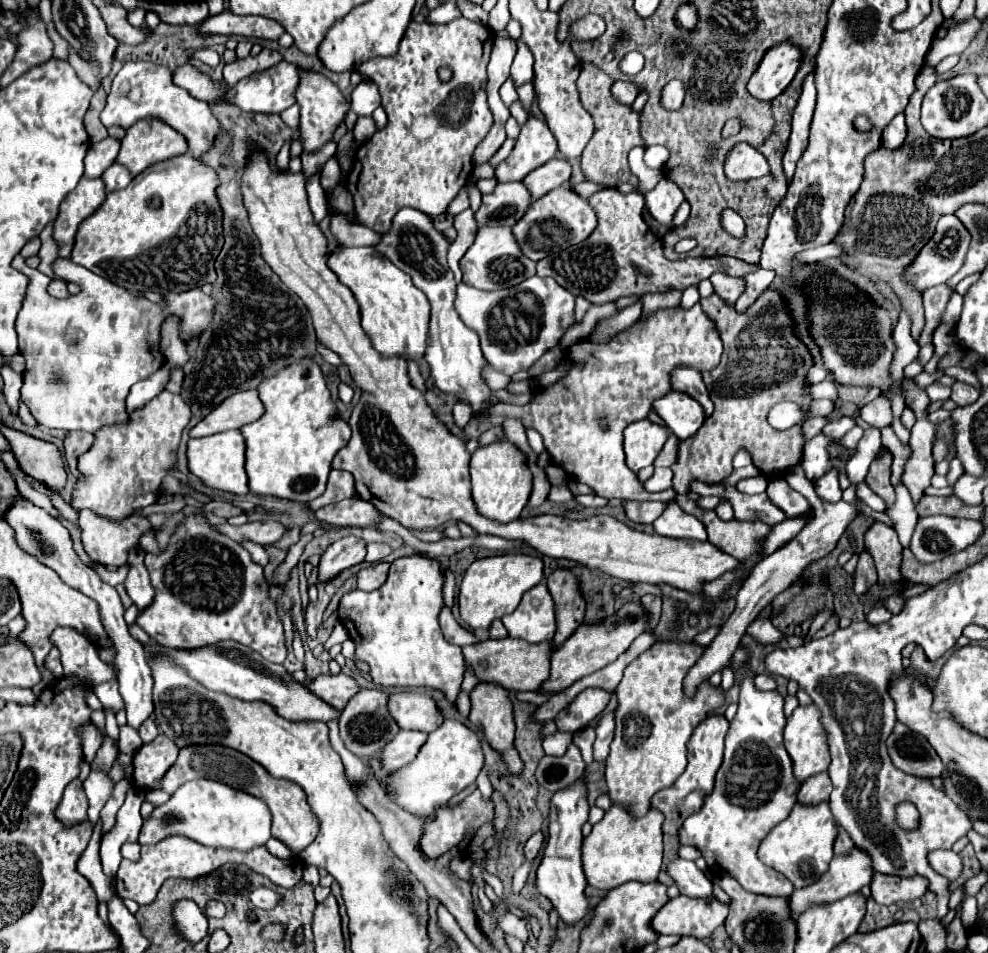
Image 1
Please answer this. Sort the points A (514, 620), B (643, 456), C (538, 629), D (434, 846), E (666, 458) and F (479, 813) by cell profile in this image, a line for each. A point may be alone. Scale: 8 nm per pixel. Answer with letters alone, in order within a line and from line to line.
A C
B
D F
E

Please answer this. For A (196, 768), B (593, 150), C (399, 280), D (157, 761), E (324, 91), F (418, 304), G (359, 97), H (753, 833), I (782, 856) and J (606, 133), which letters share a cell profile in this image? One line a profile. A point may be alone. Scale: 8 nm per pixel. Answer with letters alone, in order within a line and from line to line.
A
B J
C F
D
E
G
H
I

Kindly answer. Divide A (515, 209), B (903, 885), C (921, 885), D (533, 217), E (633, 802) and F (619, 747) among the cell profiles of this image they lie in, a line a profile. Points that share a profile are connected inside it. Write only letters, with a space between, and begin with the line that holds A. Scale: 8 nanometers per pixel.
A
B C
D
E F

